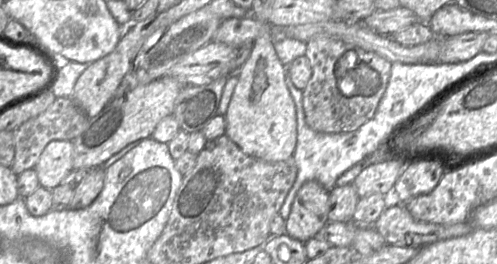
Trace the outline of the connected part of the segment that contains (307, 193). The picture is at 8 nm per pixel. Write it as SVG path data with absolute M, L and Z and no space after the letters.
M315 180L304 182L285 220L286 234L300 242L307 242L328 222L328 211L329 192Z

